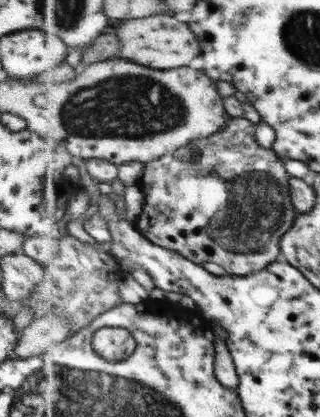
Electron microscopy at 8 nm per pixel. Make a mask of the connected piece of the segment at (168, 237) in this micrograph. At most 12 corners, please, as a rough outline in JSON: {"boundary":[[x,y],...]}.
{"boundary":[[224,129],[146,163],[149,240],[229,275],[271,267],[289,171]]}

